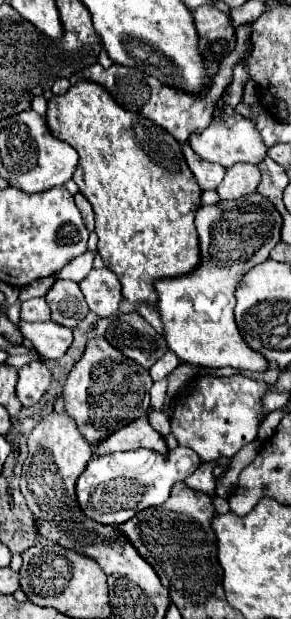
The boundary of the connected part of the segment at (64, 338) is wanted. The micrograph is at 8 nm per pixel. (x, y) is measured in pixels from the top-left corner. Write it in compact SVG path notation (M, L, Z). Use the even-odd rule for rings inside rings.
M21 320L21 334L23 338L29 338L33 342L33 348L49 360L59 360L73 344L73 330L51 320L35 324Z

